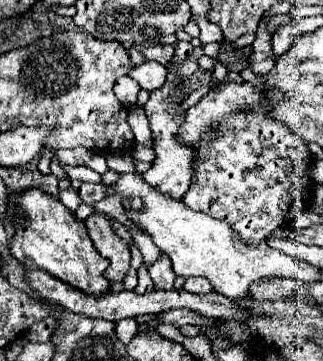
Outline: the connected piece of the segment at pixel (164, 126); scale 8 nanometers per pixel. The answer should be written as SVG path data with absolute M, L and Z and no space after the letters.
M197 69L189 79L183 79L183 77L177 77L177 75L169 73L169 75L167 75L167 83L165 83L161 89L153 91L151 97L149 97L149 101L147 101L145 107L143 107L145 113L147 113L147 119L149 119L149 123L151 123L151 131L153 131L153 139L155 139L153 149L155 149L155 153L157 153L157 157L155 157L155 161L153 161L153 167L143 173L143 179L145 179L149 185L153 185L159 193L169 193L173 199L181 199L181 197L187 193L187 189L189 189L189 185L191 185L193 159L195 159L195 157L193 157L193 149L191 149L191 147L185 147L185 145L181 145L181 143L175 139L177 131L181 129L183 115L177 115L179 103L173 101L171 93L173 93L179 85L185 85L185 89L187 89L185 97L189 97L191 91L195 91L195 89L201 87L201 85L209 85L211 81L213 81L213 73L211 73L211 71L203 71L203 69Z

